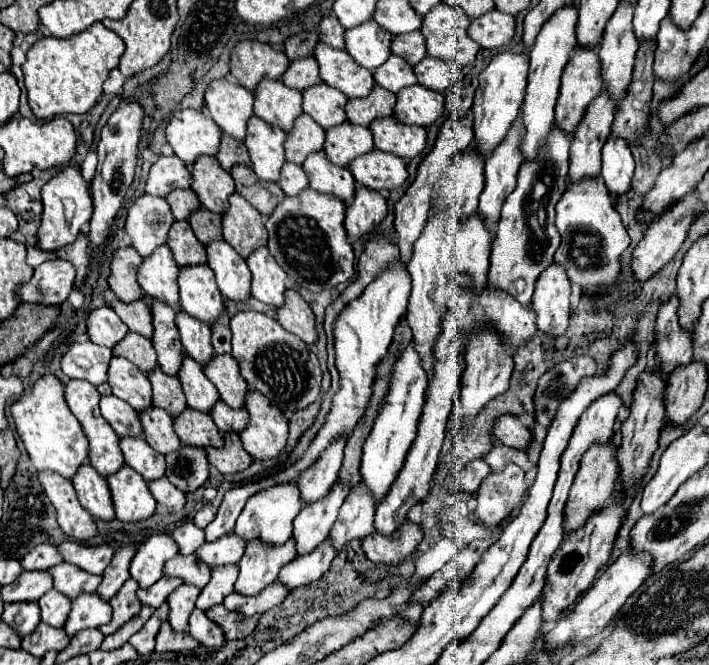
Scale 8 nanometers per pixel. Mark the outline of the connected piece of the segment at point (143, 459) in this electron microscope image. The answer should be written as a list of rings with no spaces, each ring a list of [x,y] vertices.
[[[121,438],[119,446],[125,462],[147,482],[157,480],[165,474],[165,456],[155,452],[143,438]]]

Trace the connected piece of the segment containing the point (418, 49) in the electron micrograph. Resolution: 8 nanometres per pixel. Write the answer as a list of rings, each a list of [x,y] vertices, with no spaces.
[[[419,30],[409,32],[409,34],[399,34],[391,38],[391,52],[405,58],[411,66],[415,66],[419,60],[427,56],[425,50],[425,40]]]

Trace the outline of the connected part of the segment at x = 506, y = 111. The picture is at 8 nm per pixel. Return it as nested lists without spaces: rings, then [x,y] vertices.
[[[499,52],[491,58],[487,68],[479,74],[479,88],[473,100],[475,114],[475,136],[481,154],[489,154],[507,134],[511,122],[519,116],[519,108],[523,104],[525,88],[527,88],[527,70],[529,70],[529,52]]]

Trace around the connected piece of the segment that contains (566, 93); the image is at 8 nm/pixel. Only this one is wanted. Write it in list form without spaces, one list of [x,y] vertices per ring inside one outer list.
[[[575,48],[561,76],[561,90],[559,90],[559,98],[555,104],[555,124],[559,124],[569,134],[573,134],[579,120],[583,118],[587,104],[601,92],[601,88],[603,88],[603,78],[601,78],[601,62],[599,62],[597,52],[593,48],[589,50]]]

